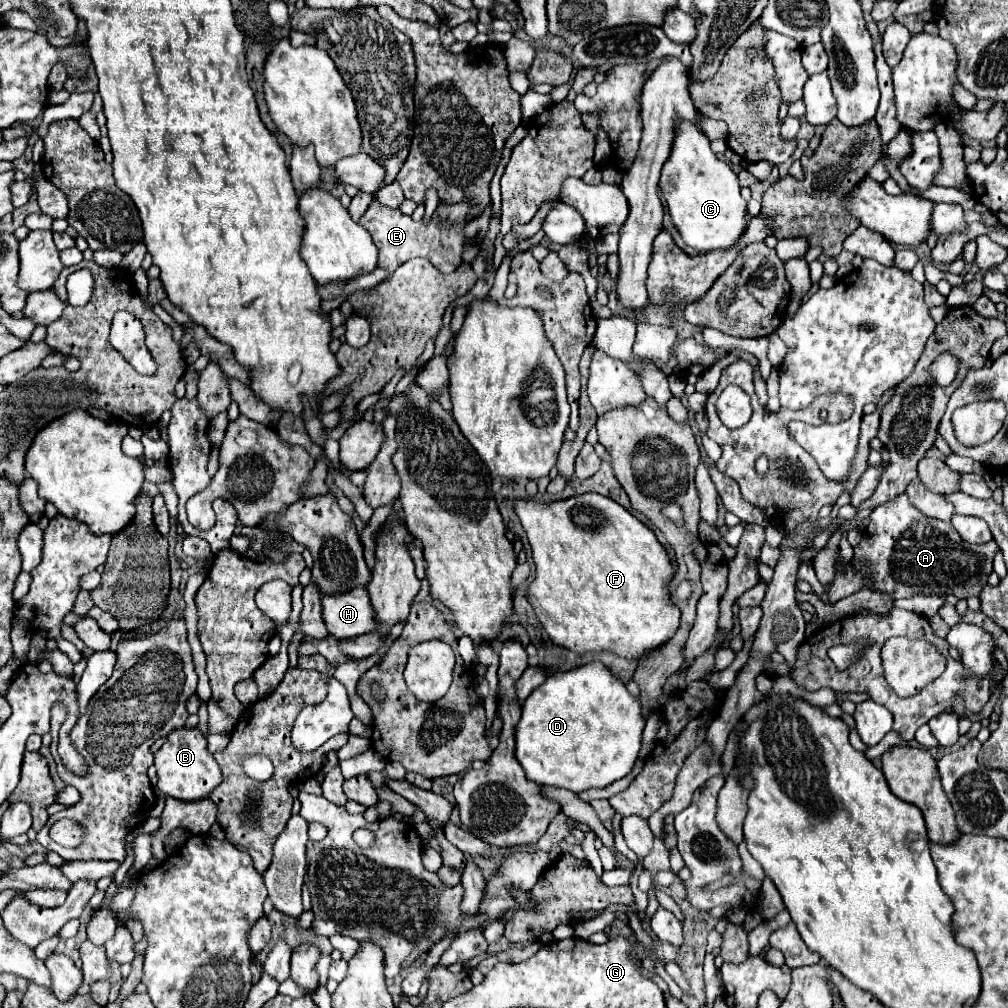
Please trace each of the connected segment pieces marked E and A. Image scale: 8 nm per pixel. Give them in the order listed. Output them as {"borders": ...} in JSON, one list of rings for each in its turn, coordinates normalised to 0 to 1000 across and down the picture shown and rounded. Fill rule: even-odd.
{"borders":[[[[371,196],[367,200],[363,212],[357,216],[357,222],[367,230],[369,238],[375,246],[375,264],[373,266],[379,266],[385,272],[389,272],[403,258],[419,254],[419,256],[425,256],[435,270],[438,270],[438,272],[450,270],[460,260],[458,250],[460,250],[462,240],[466,240],[460,232],[460,226],[464,222],[462,214],[464,214],[466,206],[468,204],[464,200],[437,202],[425,220],[421,220],[421,218],[411,220],[409,214],[399,212],[395,206],[385,206]]],[[[895,490],[863,510],[863,520],[859,522],[855,538],[847,544],[845,558],[863,563],[867,571],[865,575],[869,579],[867,585],[881,587],[885,593],[905,593],[909,589],[917,591],[929,589],[935,593],[946,589],[948,593],[962,593],[962,591],[972,591],[974,583],[978,581],[978,573],[984,569],[984,554],[988,548],[990,540],[986,536],[972,542],[960,540],[950,532],[950,528],[944,524],[942,518],[927,516],[913,510],[909,504],[905,504],[899,490]]]]}

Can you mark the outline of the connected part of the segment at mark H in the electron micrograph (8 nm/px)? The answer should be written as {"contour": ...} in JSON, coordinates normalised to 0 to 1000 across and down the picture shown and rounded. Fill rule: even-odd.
{"contour":[[[361,581],[319,591],[319,613],[325,627],[335,635],[371,625],[371,607]]]}

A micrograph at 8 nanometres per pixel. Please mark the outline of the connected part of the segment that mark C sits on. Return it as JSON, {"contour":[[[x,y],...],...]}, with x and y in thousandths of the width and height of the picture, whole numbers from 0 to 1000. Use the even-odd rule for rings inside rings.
{"contour":[[[677,119],[669,129],[667,151],[655,175],[655,190],[677,238],[692,250],[724,246],[742,224],[740,200],[734,194],[732,175],[720,161],[710,157],[704,149],[702,135],[683,119]]]}

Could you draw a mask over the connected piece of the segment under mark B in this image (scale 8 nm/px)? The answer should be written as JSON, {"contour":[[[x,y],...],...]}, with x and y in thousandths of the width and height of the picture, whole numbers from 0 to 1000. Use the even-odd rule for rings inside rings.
{"contour":[[[179,722],[167,728],[161,742],[153,748],[153,760],[157,764],[155,780],[165,790],[173,790],[177,794],[200,794],[220,776],[218,760],[206,746],[204,732],[196,722]]]}

